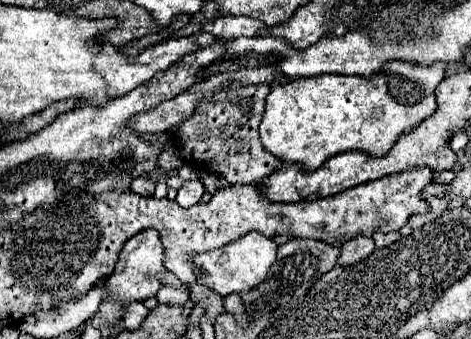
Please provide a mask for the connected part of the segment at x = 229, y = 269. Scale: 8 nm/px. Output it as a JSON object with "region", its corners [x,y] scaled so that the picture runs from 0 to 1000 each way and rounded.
{"region":[[[537,681],[537,687],[520,687],[516,699],[465,729],[465,735],[452,735],[439,746],[418,746],[410,758],[414,817],[418,817],[418,835],[444,847],[448,858],[465,864],[469,876],[482,876],[486,864],[524,858],[524,853],[537,853],[541,841],[550,841],[567,817],[567,799],[584,776],[584,758],[588,758],[588,723],[571,699]]]}

